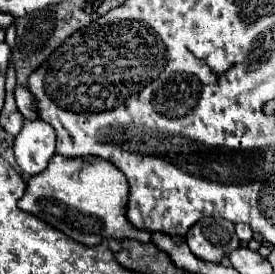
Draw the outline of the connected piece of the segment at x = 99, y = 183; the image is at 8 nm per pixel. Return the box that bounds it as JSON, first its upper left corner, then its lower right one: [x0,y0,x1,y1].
[18,154,150,246]

